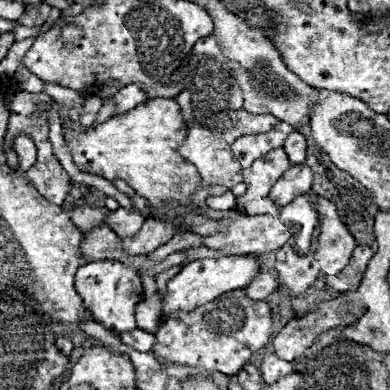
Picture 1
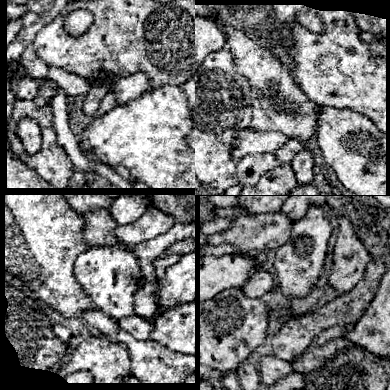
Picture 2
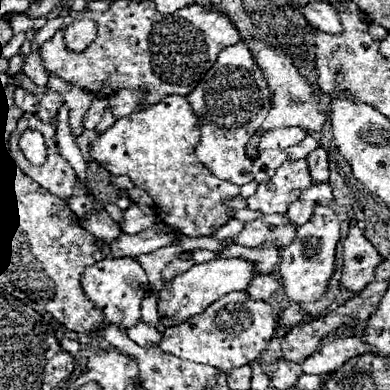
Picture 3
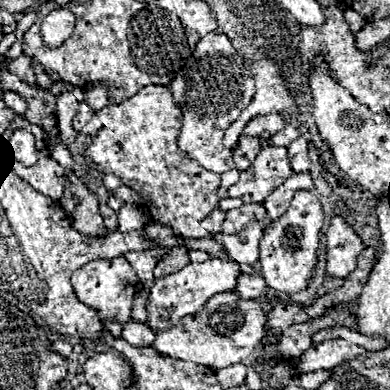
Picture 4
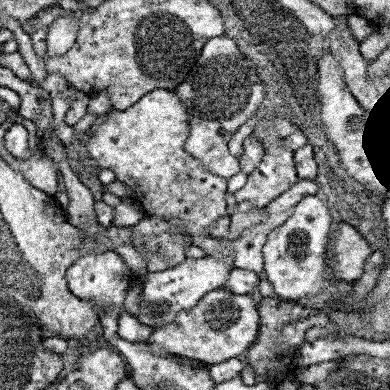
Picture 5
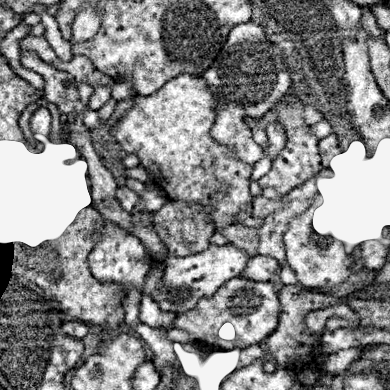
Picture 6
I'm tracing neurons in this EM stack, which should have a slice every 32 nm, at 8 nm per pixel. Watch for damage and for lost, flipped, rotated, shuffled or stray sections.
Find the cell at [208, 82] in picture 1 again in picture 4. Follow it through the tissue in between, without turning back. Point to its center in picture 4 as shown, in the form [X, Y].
[215, 86]

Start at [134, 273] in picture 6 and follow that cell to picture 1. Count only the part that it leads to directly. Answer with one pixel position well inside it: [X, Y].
[110, 294]

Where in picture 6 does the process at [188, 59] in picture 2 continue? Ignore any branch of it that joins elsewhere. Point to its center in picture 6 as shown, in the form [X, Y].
[162, 26]

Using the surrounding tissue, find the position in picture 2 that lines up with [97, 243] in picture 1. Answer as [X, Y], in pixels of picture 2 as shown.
[97, 230]

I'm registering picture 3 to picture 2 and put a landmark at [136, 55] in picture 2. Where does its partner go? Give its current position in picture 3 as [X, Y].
[139, 66]

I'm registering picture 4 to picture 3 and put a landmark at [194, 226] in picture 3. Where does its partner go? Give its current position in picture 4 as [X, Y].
[186, 225]

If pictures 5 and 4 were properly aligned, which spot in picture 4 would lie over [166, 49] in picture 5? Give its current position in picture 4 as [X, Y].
[160, 44]

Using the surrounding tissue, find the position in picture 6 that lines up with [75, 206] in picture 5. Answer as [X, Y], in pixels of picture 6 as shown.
[98, 190]

